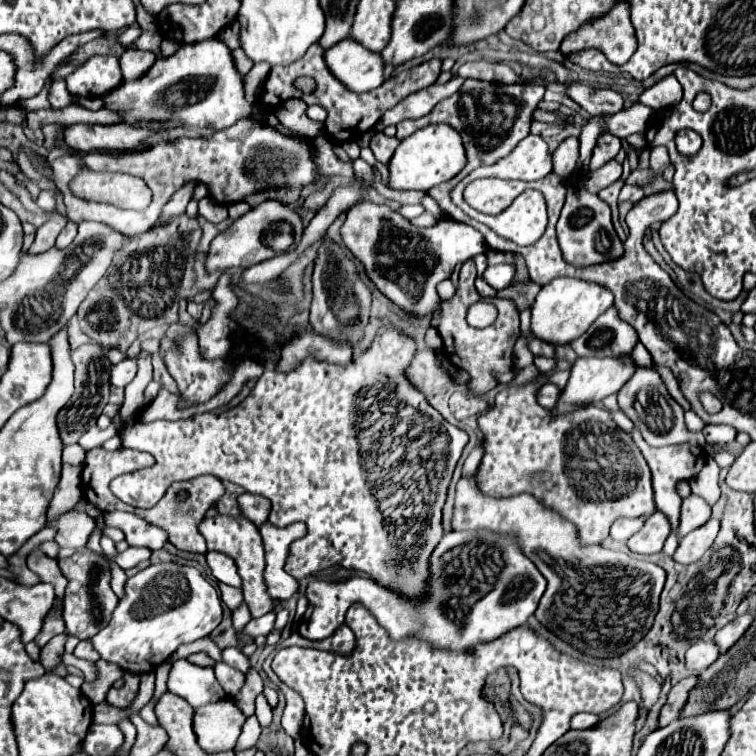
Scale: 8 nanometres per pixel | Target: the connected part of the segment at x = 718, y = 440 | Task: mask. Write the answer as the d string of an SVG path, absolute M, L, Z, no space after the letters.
M706 425L702 433L707 443L716 443L716 445L726 445L736 437L736 429L730 425Z

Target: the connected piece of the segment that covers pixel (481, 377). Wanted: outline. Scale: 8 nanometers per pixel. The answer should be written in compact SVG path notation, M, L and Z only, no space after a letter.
M464 263L462 271L460 271L460 285L456 289L456 295L448 301L442 301L440 307L434 311L434 317L430 321L430 325L440 333L442 341L444 341L444 351L448 355L448 359L458 365L460 369L466 369L470 373L470 389L476 395L484 395L486 391L490 391L494 387L494 377L488 375L490 371L498 371L498 373L506 373L514 369L514 361L512 361L512 349L514 343L520 335L520 321L518 321L518 309L514 305L512 299L500 299L494 297L490 299L496 307L498 307L498 319L494 325L486 327L486 329L474 329L466 323L466 311L472 303L480 301L482 297L478 295L476 287L474 287L474 279L476 279L476 267L474 263Z

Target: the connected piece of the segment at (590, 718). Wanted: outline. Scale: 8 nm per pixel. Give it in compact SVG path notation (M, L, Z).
M578 713L572 717L572 729L590 729L600 721L598 715L588 715L588 713Z

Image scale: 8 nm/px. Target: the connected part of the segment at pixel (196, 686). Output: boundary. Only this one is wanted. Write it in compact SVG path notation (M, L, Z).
M186 659L172 663L172 669L168 673L167 689L170 693L186 699L192 707L226 699L226 693L216 681L212 667L200 667Z

